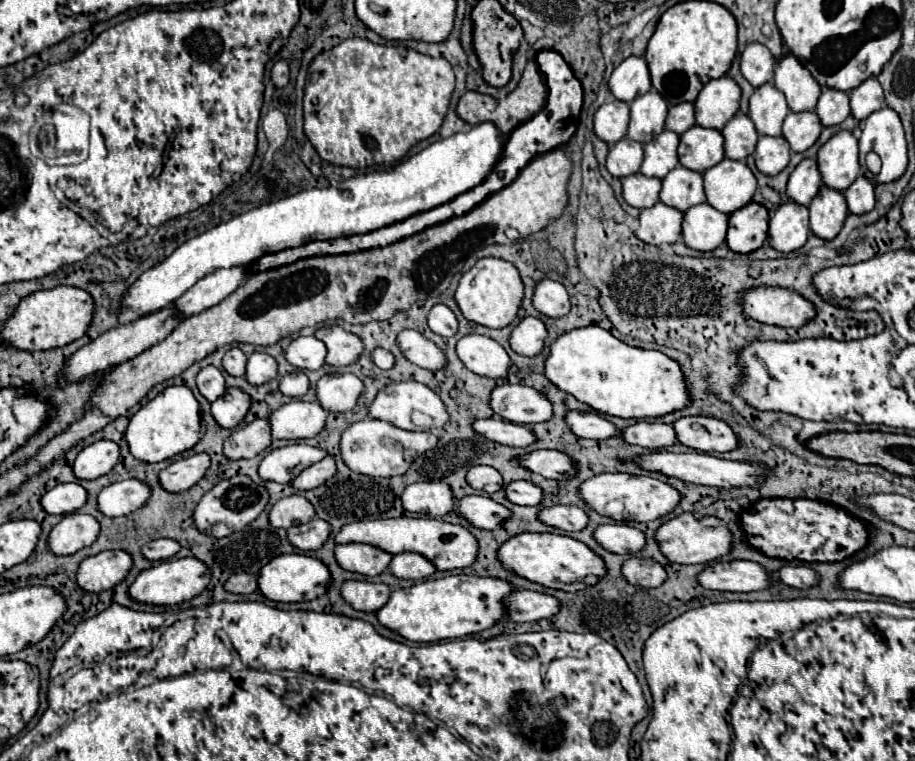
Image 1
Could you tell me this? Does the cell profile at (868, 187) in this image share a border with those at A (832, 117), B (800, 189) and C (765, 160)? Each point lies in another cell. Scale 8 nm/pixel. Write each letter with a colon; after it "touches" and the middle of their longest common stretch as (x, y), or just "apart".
A: apart
B: apart
C: apart

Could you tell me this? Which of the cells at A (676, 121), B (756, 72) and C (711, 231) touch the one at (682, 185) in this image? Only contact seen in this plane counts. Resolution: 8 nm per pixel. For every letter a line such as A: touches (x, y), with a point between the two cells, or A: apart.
A: apart
B: apart
C: touches (694, 205)

